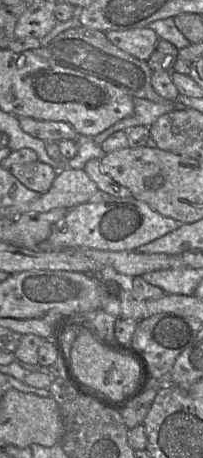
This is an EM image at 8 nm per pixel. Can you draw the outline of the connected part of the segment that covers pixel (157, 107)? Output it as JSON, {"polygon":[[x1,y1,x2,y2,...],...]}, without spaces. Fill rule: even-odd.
{"polygon":[[133,97,133,103,133,114,119,120,105,131,93,137,95,143,101,146,110,135,119,130,128,131,130,128,140,125,150,128,160,116,175,109,173,103,160,104,139,97]]}

